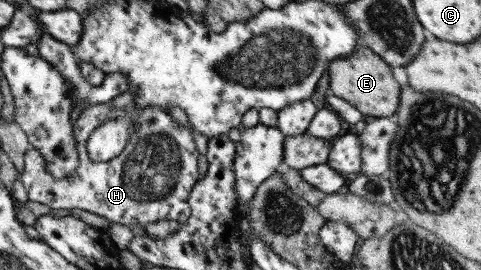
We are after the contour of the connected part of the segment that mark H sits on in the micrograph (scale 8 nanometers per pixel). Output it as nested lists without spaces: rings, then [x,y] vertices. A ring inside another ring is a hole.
[[[105,102],[87,106],[79,112],[77,119],[72,122],[78,166],[69,177],[54,179],[46,170],[43,156],[35,148],[27,149],[20,178],[28,201],[47,205],[51,210],[89,211],[107,219],[109,223],[119,223],[125,227],[141,225],[145,228],[148,223],[160,219],[180,223],[185,221],[190,214],[187,198],[198,180],[199,153],[195,150],[189,130],[161,108],[150,107],[138,113],[138,128],[132,131],[125,147],[113,159],[94,162],[88,158],[86,141],[89,134],[107,119],[114,119],[128,111],[129,107],[110,110],[110,105]]]

